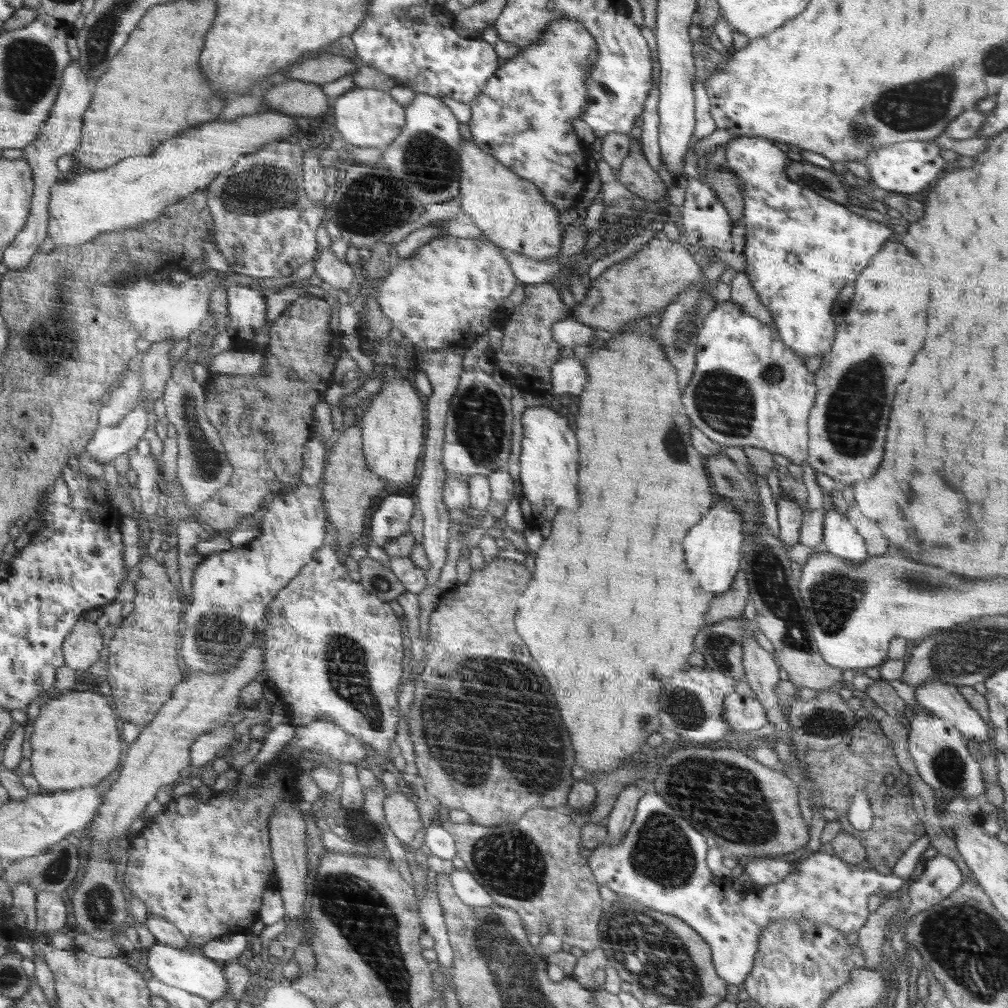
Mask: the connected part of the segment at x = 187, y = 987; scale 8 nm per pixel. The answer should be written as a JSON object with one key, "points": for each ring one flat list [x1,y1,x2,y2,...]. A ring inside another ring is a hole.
{"points":[[157,942,149,948,149,959,145,959,145,965,152,971,155,979,169,986,180,988,189,994,206,998,211,1003,228,993,222,963,203,956,201,951,180,950,180,948,172,948,172,945]]}

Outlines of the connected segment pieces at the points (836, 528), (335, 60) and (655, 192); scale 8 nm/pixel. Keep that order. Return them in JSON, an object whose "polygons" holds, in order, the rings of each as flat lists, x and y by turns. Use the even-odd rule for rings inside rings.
{"polygons":[[[830,507,823,522,824,536,821,546,824,550,854,564,870,557,865,541,850,524,848,517]],[[326,53,320,58,312,58,288,67,288,70,284,70,284,78,312,82,321,86,342,76,352,76,359,65,357,61,350,60,344,55,334,56]],[[631,139,628,156,619,168,619,181,634,195,646,201,660,200,667,194,667,188,658,173,649,165,643,154,641,141]]]}

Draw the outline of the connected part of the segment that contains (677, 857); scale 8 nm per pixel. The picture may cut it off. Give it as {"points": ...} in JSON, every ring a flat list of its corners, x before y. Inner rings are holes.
{"points":[[650,790,638,801,634,820,624,838,617,845,604,842,589,850,588,864,599,886,687,921,711,945,719,977,737,986,751,975,759,938,775,920,805,918,829,924,848,936,869,919,866,904,872,894,885,897,905,883,894,873,884,875,857,865,850,868,841,858,821,849,802,862,794,862,795,869,783,881,761,888,753,884,738,891,731,886,731,876,715,875,706,866,706,850,704,835,694,830,662,796]]}

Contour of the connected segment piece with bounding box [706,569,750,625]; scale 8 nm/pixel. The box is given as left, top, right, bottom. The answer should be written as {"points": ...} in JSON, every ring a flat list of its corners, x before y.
{"points":[[740,569,730,590,714,597,711,609,706,616,706,624,742,616,748,602,750,602,749,586,744,569]]}

